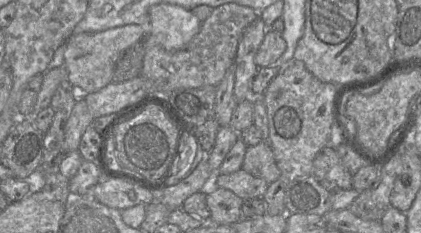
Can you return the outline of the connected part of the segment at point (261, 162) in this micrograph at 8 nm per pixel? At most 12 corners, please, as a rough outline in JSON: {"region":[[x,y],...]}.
{"region":[[267,141],[247,147],[242,169],[268,184],[281,176]]}

